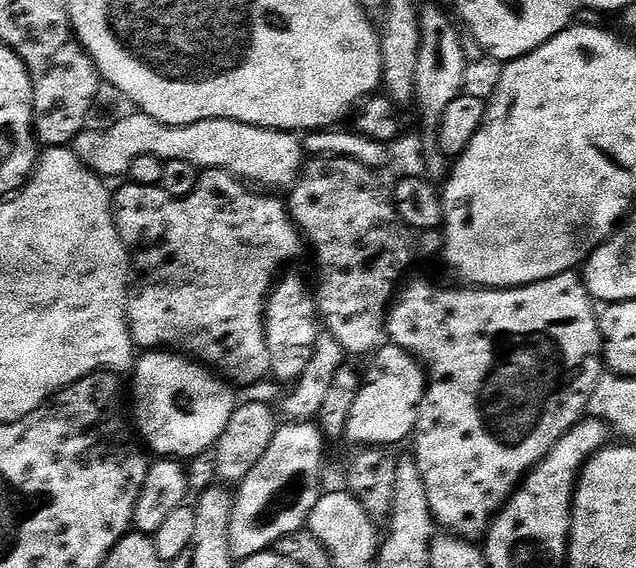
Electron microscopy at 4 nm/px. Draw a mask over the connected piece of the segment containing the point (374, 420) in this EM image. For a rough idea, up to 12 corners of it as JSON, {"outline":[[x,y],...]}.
{"outline":[[382,345],[363,370],[343,434],[393,448],[417,428],[427,371]]}

